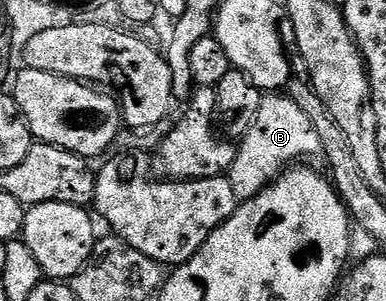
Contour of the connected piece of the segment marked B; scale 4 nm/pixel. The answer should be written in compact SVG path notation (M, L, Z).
M285 92L266 93L251 121L253 127L250 128L245 143L240 143L235 164L227 175L239 200L259 196L294 164L322 153L319 135L312 120Z

